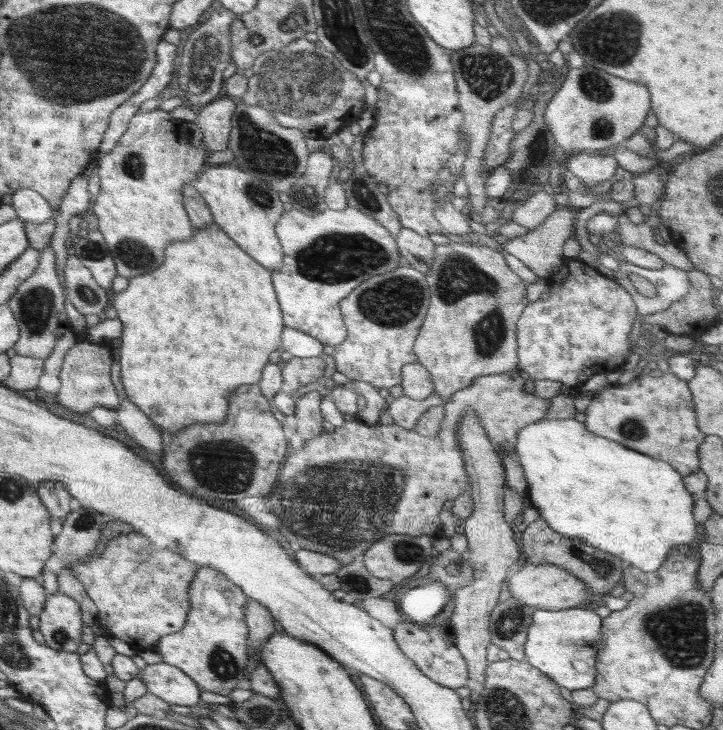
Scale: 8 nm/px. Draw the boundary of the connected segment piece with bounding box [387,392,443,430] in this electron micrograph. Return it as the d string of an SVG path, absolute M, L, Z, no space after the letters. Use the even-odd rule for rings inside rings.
M435 392L424 400L414 400L409 396L402 395L390 403L387 408L388 414L394 419L394 423L404 429L414 429L420 416L433 406L442 404L441 398Z

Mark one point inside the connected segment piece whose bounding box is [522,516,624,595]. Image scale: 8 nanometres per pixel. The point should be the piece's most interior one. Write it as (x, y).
(599, 571)

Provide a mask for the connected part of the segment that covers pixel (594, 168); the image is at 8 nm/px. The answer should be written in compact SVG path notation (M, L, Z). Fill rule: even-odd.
M588 152L573 154L565 167L567 171L574 174L574 177L580 178L582 184L588 188L612 179L617 168L619 166L611 153Z

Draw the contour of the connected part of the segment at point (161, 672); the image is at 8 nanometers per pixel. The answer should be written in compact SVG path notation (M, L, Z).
M165 662L150 664L140 670L138 676L148 693L159 696L169 704L192 708L202 702L200 687L175 666Z

